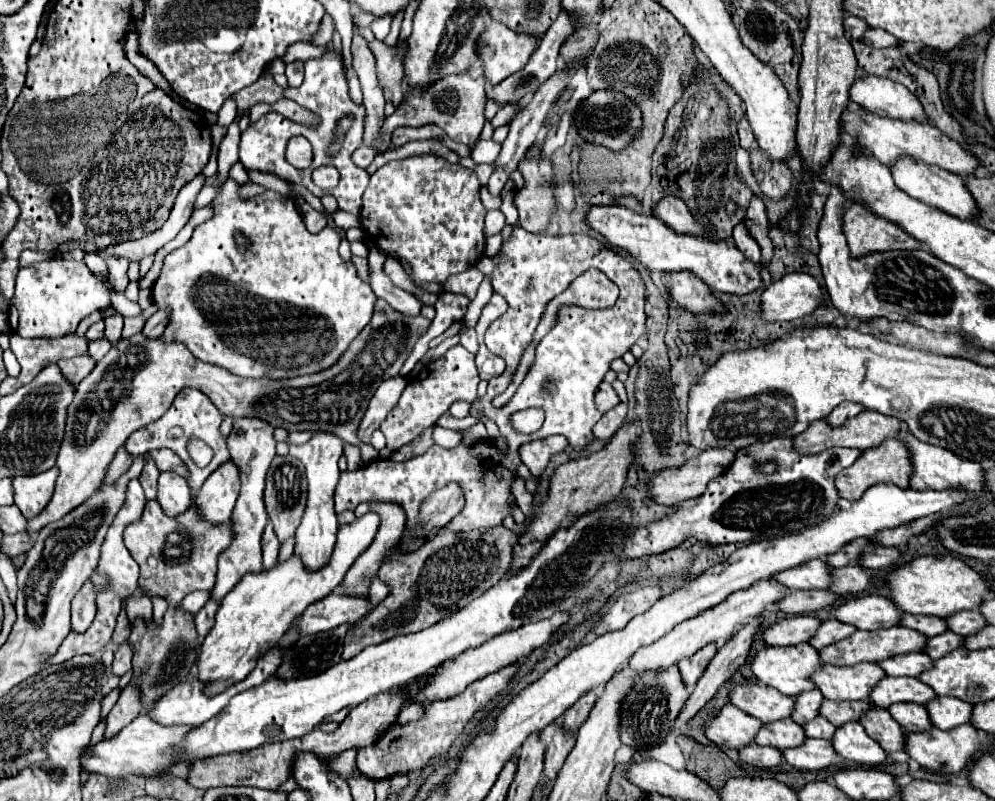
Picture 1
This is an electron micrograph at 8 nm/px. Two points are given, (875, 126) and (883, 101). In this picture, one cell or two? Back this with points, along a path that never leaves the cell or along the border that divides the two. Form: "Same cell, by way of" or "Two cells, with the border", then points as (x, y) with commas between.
Two cells, with the border (854, 106), (867, 109), (870, 113), (875, 113), (882, 117), (894, 118), (898, 121), (927, 122)

